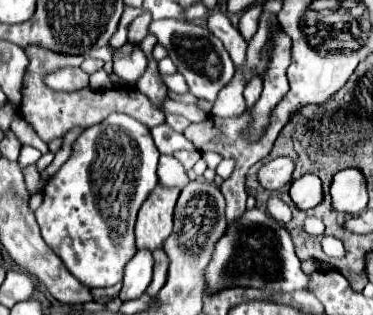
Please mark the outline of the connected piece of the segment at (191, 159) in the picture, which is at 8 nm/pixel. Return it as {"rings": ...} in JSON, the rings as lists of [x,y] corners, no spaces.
{"rings":[[[176,151],[174,157],[184,165],[184,169],[192,169],[192,165],[196,163],[201,158],[201,153],[199,151]]]}

